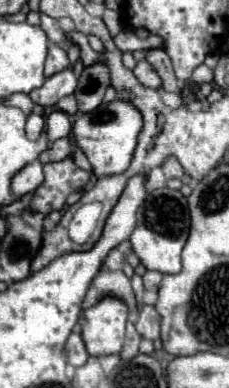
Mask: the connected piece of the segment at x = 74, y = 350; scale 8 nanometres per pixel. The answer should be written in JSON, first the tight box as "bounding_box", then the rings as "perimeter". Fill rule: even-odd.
{"bounding_box":[66,331,88,367],"perimeter":[[[74,331],[68,341],[66,341],[66,353],[68,353],[68,363],[72,363],[74,367],[80,367],[86,363],[88,359],[88,351],[84,347],[82,335],[78,331]]]}

